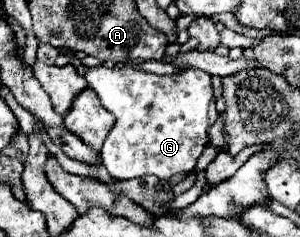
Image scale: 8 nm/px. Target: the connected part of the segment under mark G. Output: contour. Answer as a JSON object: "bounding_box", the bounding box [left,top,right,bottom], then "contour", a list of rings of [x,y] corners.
{"bounding_box":[85,68,213,180],"contour":[[[89,68],[85,74],[87,84],[97,92],[101,104],[113,112],[115,126],[101,148],[101,162],[109,170],[109,174],[117,180],[141,178],[145,174],[153,174],[161,180],[171,180],[175,174],[189,174],[195,170],[195,164],[209,144],[207,140],[207,106],[213,98],[211,76],[203,70],[181,70],[173,76],[157,76],[149,72],[141,72],[135,68]]]}

